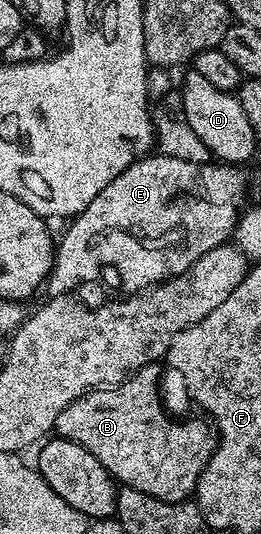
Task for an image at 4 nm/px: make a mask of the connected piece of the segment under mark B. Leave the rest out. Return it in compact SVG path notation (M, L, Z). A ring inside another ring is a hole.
M148 363L143 369L130 375L124 383L86 391L74 403L67 405L63 413L59 413L55 431L60 438L81 443L83 449L87 449L109 470L118 484L134 487L168 503L180 503L196 492L197 478L213 456L215 431L204 418L189 419L182 427L169 420L169 415L161 404L161 395L157 392L157 386L161 383L159 368L157 363Z

